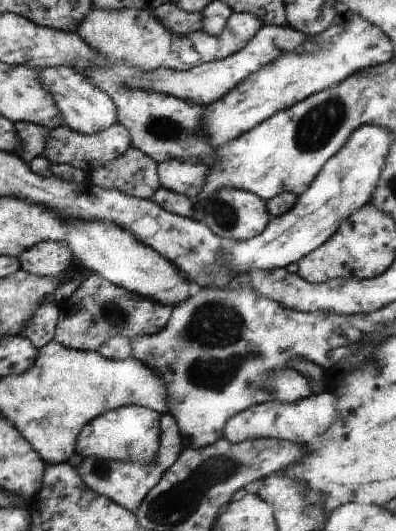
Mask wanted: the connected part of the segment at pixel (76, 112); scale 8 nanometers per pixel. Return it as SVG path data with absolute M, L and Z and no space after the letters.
M53 66L39 69L43 85L50 90L61 111L63 122L77 133L91 135L103 132L117 123L117 106L102 89L98 89L83 72L71 66Z

